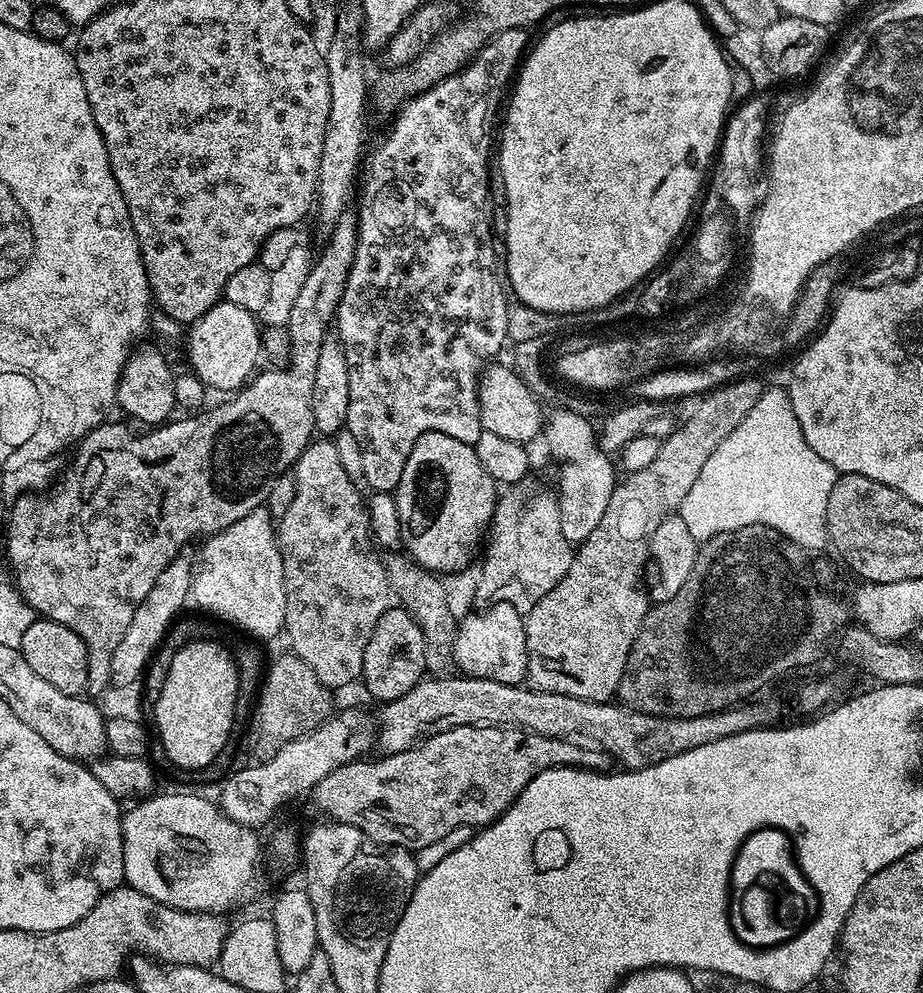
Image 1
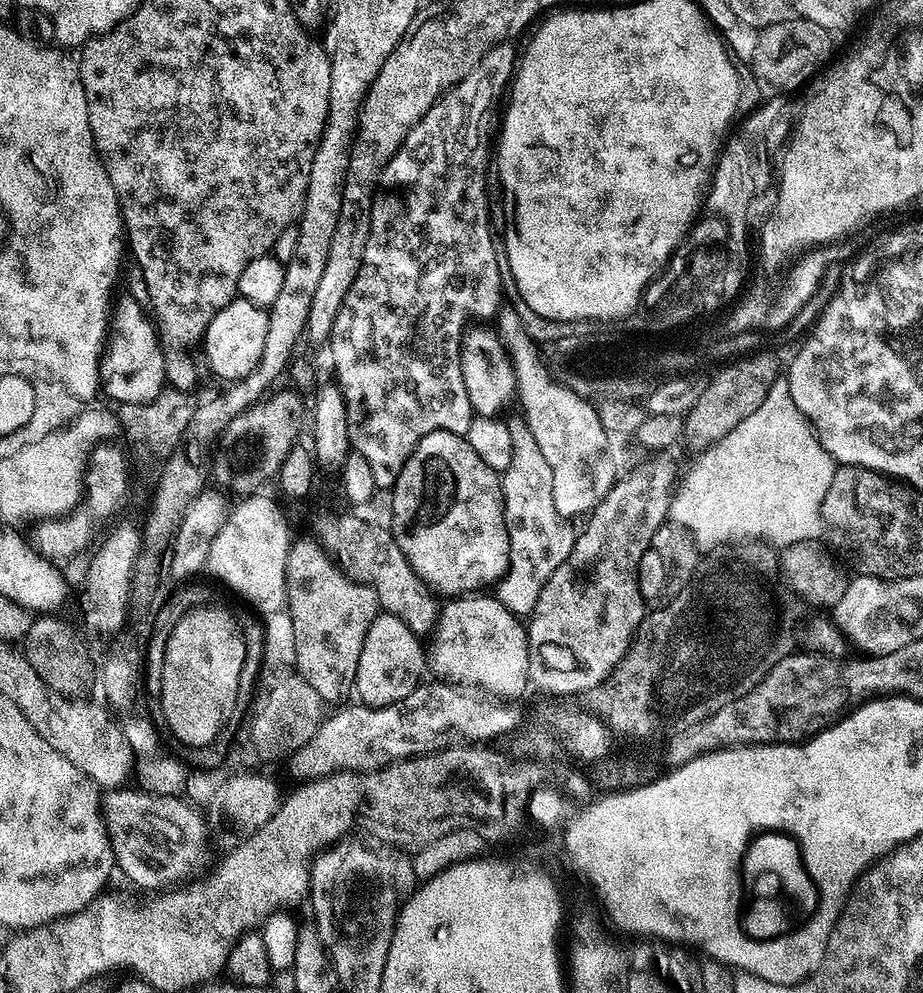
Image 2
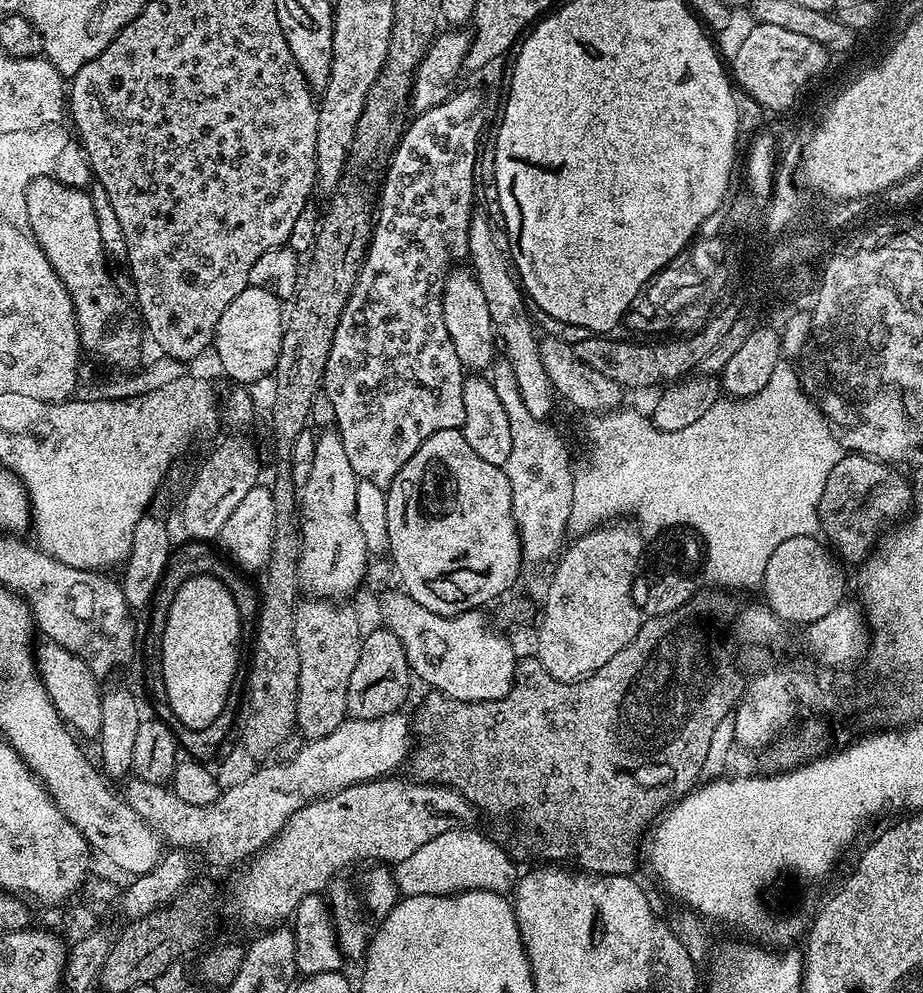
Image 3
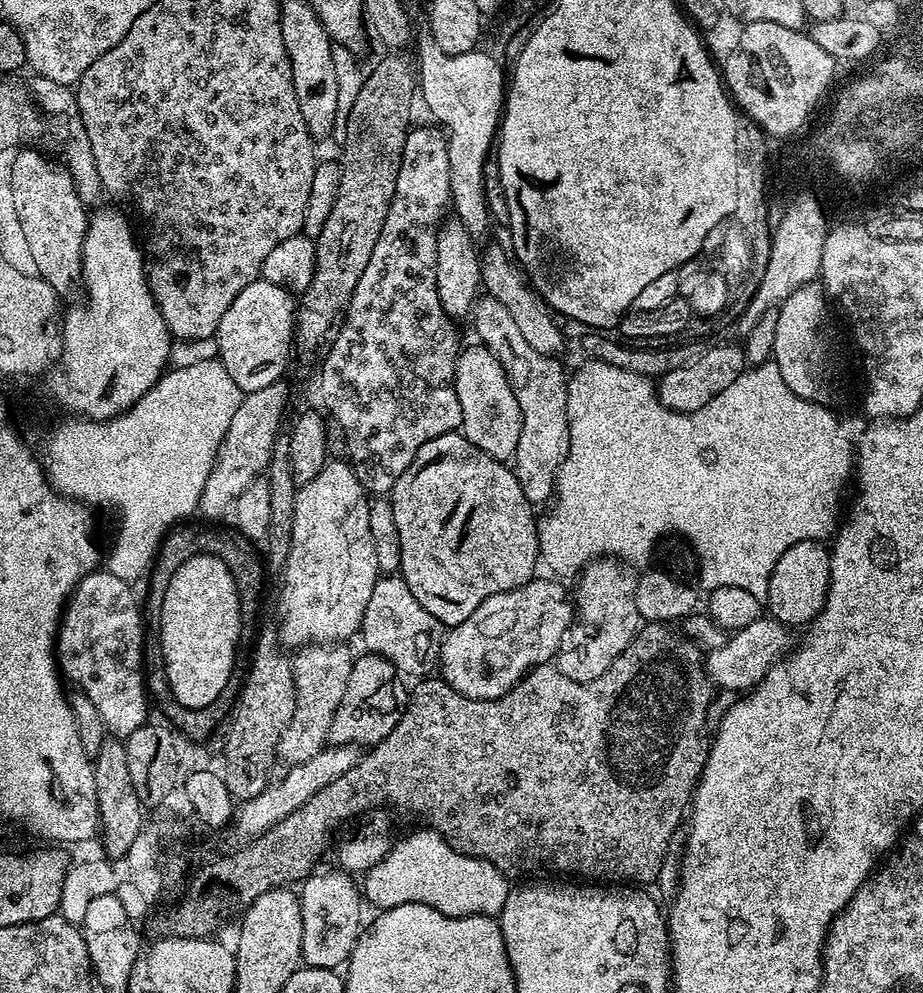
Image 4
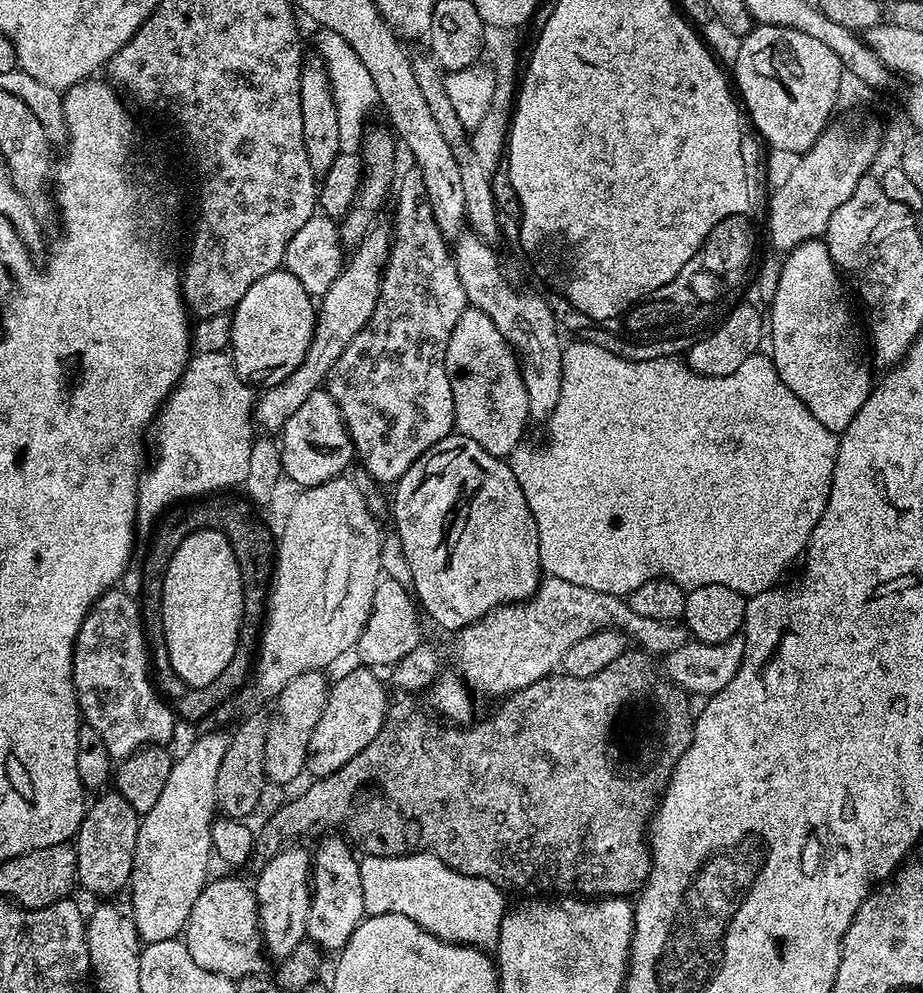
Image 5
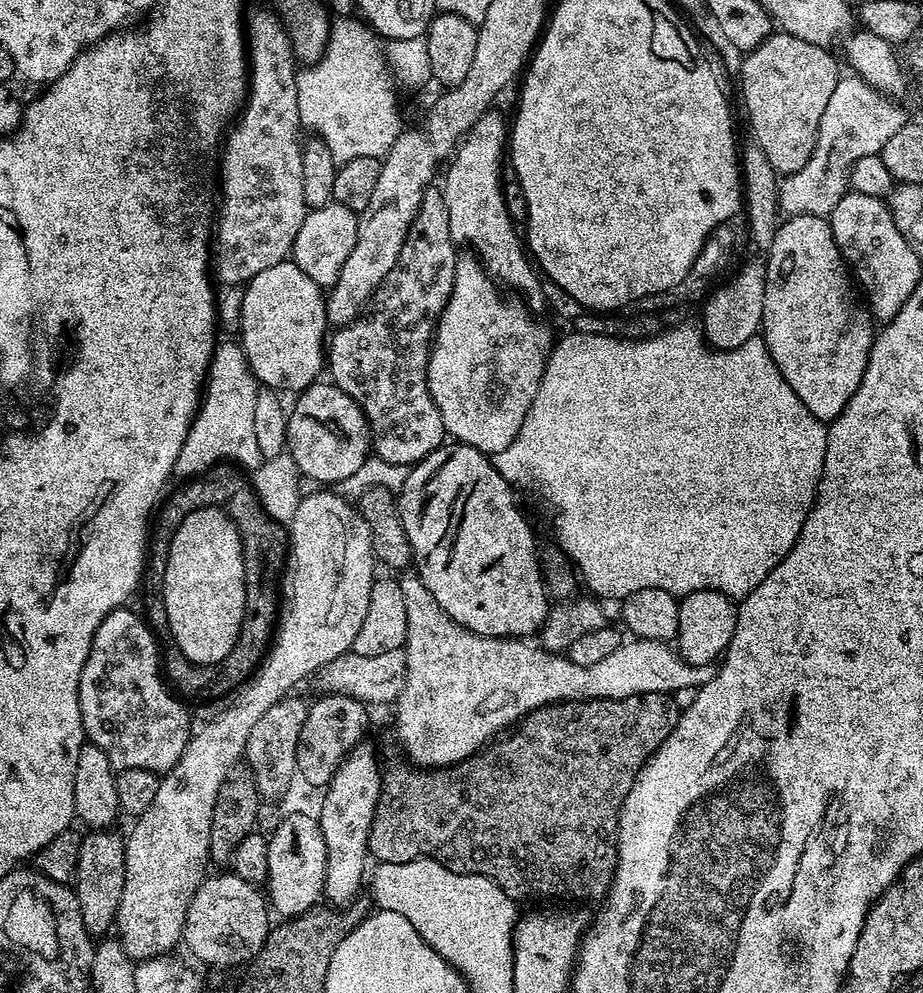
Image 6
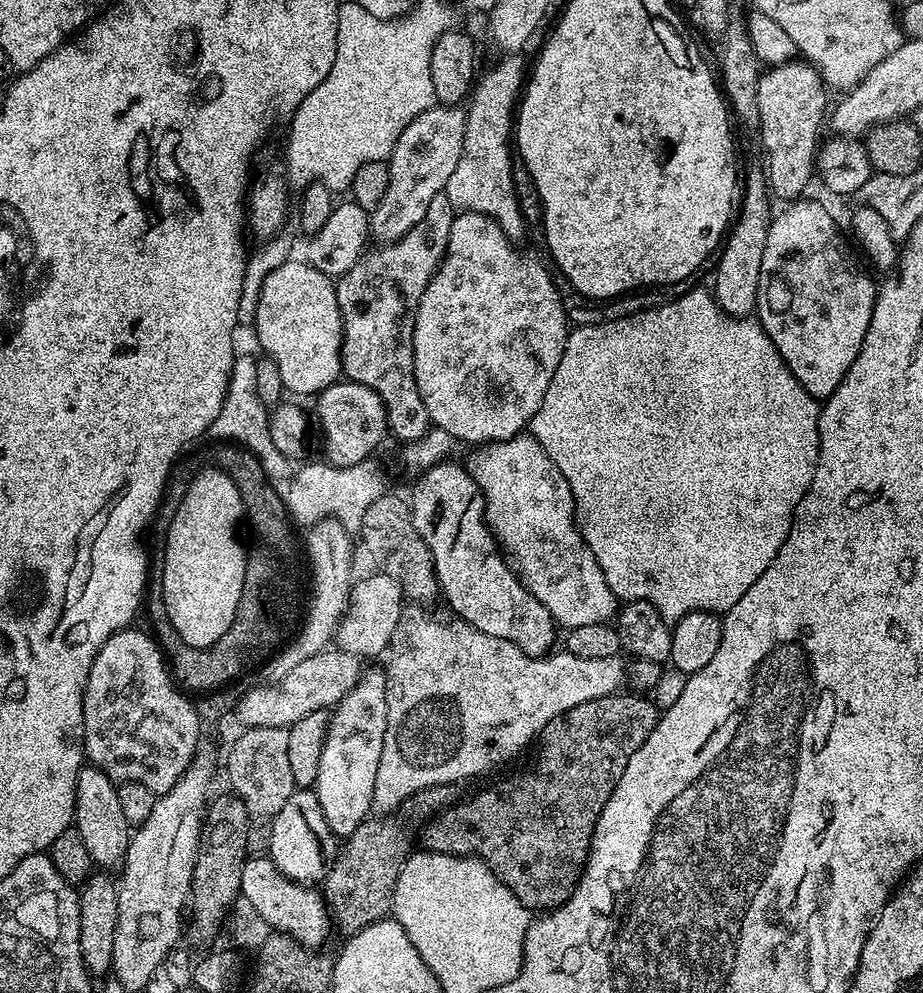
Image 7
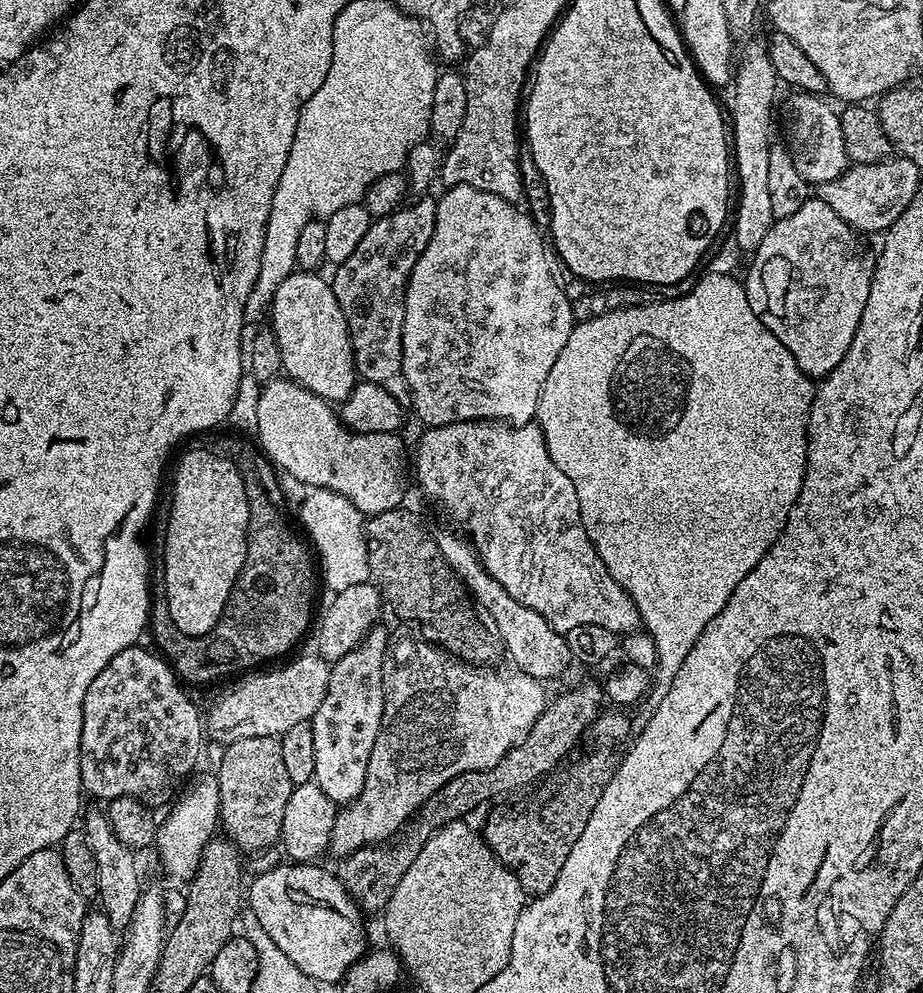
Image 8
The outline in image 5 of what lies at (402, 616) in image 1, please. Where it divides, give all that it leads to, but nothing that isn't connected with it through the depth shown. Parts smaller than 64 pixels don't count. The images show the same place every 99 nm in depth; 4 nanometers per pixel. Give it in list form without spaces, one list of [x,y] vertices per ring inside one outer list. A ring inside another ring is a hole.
[[[355,666],[345,676],[331,681],[326,698],[326,706],[322,710],[322,718],[318,718],[318,726],[314,726],[314,734],[310,734],[310,746],[306,746],[306,762],[304,767],[307,775],[312,778],[334,774],[354,754],[366,750],[370,742],[382,730],[382,722],[386,722],[390,703],[389,689],[375,676],[368,666]]]

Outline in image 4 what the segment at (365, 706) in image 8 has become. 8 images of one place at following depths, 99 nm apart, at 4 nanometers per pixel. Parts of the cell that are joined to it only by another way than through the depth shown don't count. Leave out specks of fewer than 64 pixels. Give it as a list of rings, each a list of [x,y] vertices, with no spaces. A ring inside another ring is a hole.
[[[343,870],[309,875],[299,885],[302,910],[302,960],[309,968],[340,970],[348,963],[356,941],[360,939],[362,892],[351,875]],[[317,875],[317,876],[316,876]],[[305,883],[305,884],[304,884]],[[304,884],[304,885],[303,885]]]

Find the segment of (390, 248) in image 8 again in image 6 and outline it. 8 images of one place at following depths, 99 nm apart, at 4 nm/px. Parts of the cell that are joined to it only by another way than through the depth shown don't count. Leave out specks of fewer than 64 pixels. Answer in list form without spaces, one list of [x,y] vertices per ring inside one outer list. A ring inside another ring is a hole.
[[[430,186],[424,191],[420,209],[410,226],[408,237],[402,246],[402,254],[398,254],[398,262],[394,266],[394,270],[390,270],[390,274],[380,283],[380,289],[372,295],[366,311],[349,322],[349,324],[345,324],[331,333],[330,343],[326,348],[327,375],[332,375],[329,376],[331,383],[341,388],[346,394],[350,394],[350,398],[354,398],[358,402],[361,410],[364,412],[364,416],[368,419],[368,428],[372,431],[371,451],[378,458],[385,459],[386,462],[411,466],[418,463],[419,460],[425,460],[432,451],[445,443],[446,433],[444,423],[442,422],[442,414],[430,394],[430,386],[428,385],[428,355],[432,352],[436,324],[440,321],[442,310],[450,298],[450,290],[454,290],[454,270],[456,269],[457,255],[458,246],[452,241],[452,235],[450,234],[450,214],[446,210],[444,193],[439,187]]]

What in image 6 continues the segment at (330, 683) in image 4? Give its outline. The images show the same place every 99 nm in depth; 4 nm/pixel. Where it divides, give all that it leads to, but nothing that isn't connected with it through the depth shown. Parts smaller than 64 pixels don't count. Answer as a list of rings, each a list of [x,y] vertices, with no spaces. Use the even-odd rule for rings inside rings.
[[[289,694],[278,701],[258,722],[254,722],[254,730],[250,730],[250,738],[246,738],[244,747],[243,763],[248,763],[247,771],[256,788],[265,801],[280,796],[292,780],[297,779],[296,774],[296,750],[298,748],[298,734],[302,734],[302,722],[306,722],[309,701],[299,700],[296,694]]]

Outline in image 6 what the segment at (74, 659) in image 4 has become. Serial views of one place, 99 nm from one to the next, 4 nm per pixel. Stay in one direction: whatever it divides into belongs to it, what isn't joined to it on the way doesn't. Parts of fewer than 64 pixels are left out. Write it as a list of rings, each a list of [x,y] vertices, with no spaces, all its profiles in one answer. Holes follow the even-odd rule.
[[[128,606],[116,608],[102,618],[92,639],[90,654],[82,666],[78,702],[84,734],[87,743],[98,746],[98,750],[110,758],[110,766],[117,772],[150,770],[163,774],[176,765],[178,758],[182,758],[182,750],[186,750],[190,735],[188,712],[171,696],[173,693],[162,675],[162,652],[147,619],[139,611],[131,612],[130,609]]]

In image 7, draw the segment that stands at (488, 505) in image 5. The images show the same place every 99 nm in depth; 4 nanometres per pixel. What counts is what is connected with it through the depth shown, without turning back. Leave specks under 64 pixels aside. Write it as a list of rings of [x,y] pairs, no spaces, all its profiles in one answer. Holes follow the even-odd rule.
[[[443,462],[421,472],[415,481],[417,484],[412,488],[412,496],[410,495],[414,530],[418,530],[422,542],[426,542],[430,550],[440,596],[457,612],[453,613],[471,628],[476,628],[487,636],[506,638],[506,642],[514,642],[514,646],[518,646],[518,650],[527,656],[547,656],[554,648],[552,643],[558,632],[557,622],[546,610],[546,606],[538,602],[538,598],[526,588],[513,565],[506,559],[484,518],[484,495],[481,494],[480,487],[468,473],[467,467],[463,463],[456,463],[460,462]]]

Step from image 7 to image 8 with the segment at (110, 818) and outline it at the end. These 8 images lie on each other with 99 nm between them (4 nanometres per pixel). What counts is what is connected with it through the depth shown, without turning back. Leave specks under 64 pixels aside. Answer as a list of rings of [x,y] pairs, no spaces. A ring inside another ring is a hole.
[[[107,811],[87,812],[83,813],[82,827],[90,842],[90,850],[94,850],[94,858],[98,861],[98,904],[110,918],[110,924],[118,930],[124,930],[134,918],[142,891],[137,853],[118,842],[118,834],[114,834],[114,826],[110,826]]]

